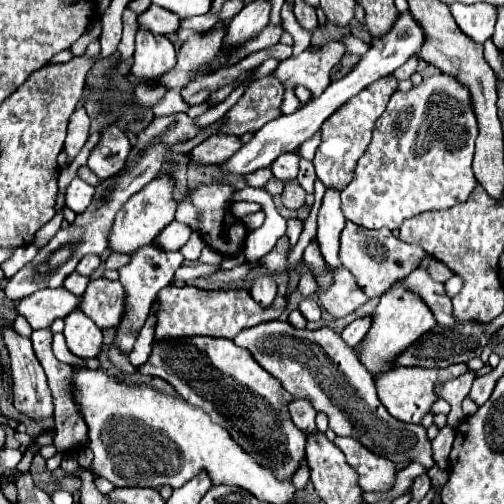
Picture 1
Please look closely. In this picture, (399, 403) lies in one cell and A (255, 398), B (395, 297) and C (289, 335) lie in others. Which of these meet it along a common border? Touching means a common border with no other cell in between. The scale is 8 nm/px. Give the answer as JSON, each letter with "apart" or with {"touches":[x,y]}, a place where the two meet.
{"A":"apart","B":{"touches":[383,371]},"C":{"touches":[386,408]}}

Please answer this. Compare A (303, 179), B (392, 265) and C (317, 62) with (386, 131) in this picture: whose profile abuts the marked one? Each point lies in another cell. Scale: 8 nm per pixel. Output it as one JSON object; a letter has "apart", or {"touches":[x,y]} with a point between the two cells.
{"A":"apart","B":{"touches":[369,228]},"C":"apart"}

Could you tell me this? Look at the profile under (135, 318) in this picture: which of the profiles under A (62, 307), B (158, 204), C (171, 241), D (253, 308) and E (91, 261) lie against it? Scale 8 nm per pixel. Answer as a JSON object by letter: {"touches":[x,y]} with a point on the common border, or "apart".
{"A":"apart","B":{"touches":[140,247]},"C":{"touches":[169,251]},"D":{"touches":[162,288]},"E":"apart"}

